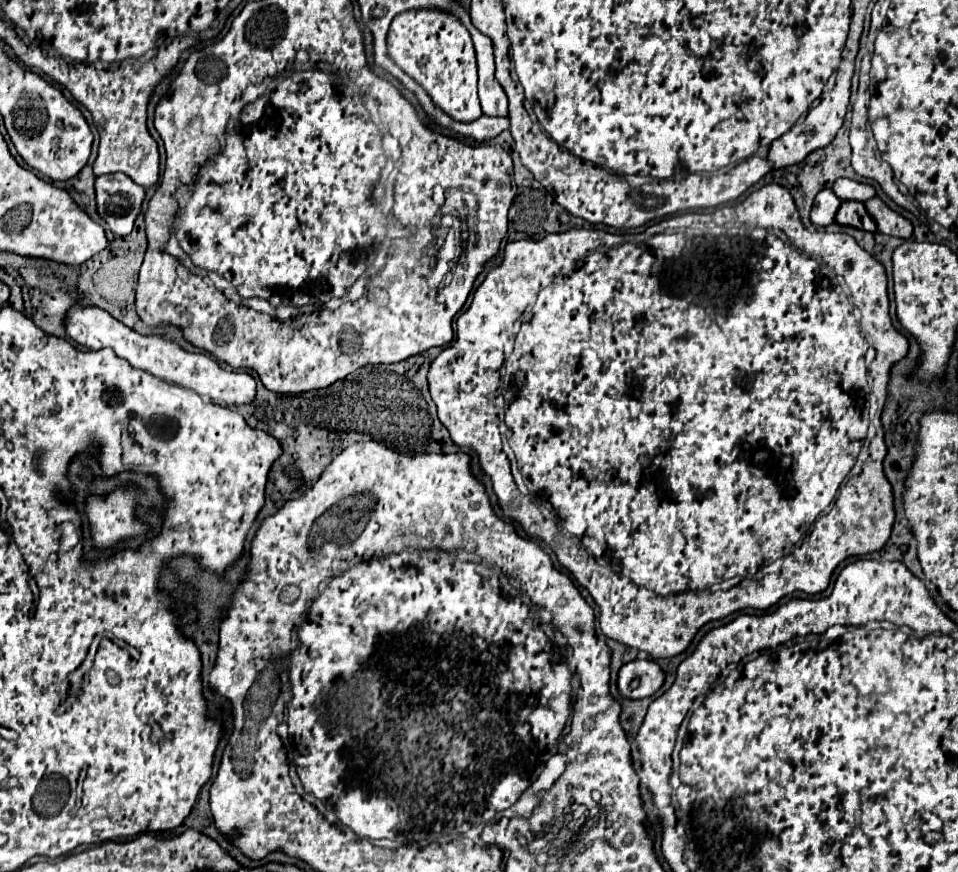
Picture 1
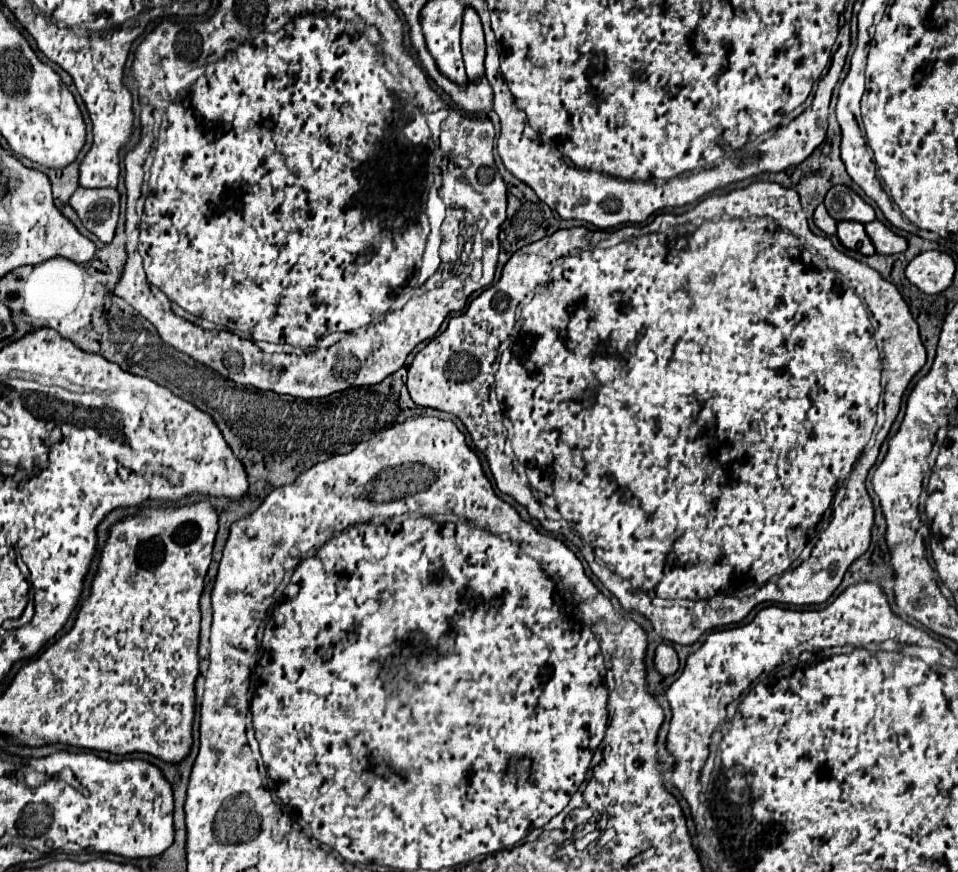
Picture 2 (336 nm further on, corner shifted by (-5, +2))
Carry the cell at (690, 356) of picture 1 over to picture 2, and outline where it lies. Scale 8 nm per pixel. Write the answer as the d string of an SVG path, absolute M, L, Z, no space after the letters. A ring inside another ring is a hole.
M755 182L725 196L709 196L691 209L691 212L659 214L649 226L623 226L615 232L589 230L585 226L579 226L557 230L543 240L519 248L505 264L501 280L483 290L469 304L469 310L453 316L447 330L435 336L415 356L407 374L407 388L411 398L419 406L451 412L463 422L473 438L475 448L485 454L497 488L525 506L529 516L539 520L545 530L561 534L569 542L573 542L581 550L593 574L619 600L623 610L639 612L641 616L645 616L661 638L675 644L691 646L711 628L741 622L761 602L797 606L823 604L837 590L851 562L865 554L869 548L875 508L865 488L865 480L871 466L877 462L879 448L887 438L891 424L899 414L905 390L911 378L923 368L923 364L925 346L919 338L919 326L895 284L883 280L881 274L871 266L839 252L829 238L813 234L807 226L803 206L795 190L783 188L775 182ZM881 385L885 391L883 430L879 430L877 434L875 446L861 456L875 428ZM507 432L517 460L525 466L527 478L519 478L511 458L505 454ZM847 478L849 484L845 500L833 510L829 528L821 532L821 538L813 548L809 560L801 562L795 570L787 570L793 560L801 556L807 542L821 530L825 518L829 518L833 496Z

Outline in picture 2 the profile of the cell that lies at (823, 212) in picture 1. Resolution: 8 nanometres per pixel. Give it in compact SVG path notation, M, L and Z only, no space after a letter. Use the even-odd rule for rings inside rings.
M819 204L817 206L817 210L815 210L815 226L819 228L819 230L823 230L825 234L835 234L835 226L837 226L837 222L829 216L829 212L827 212L827 208L823 206L823 204Z

